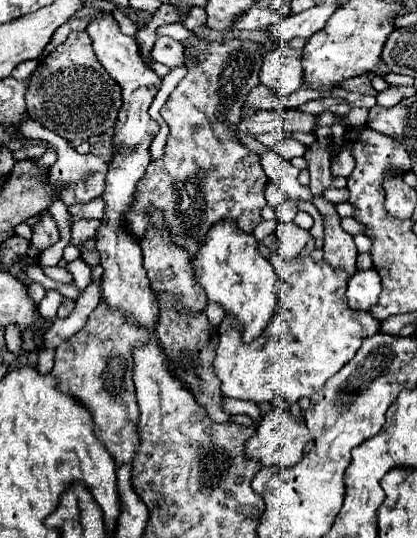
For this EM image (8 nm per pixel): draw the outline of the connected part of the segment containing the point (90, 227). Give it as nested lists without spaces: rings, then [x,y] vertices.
[[[78,220],[72,224],[72,244],[80,248],[86,240],[96,238],[96,228],[100,226],[100,220]]]

